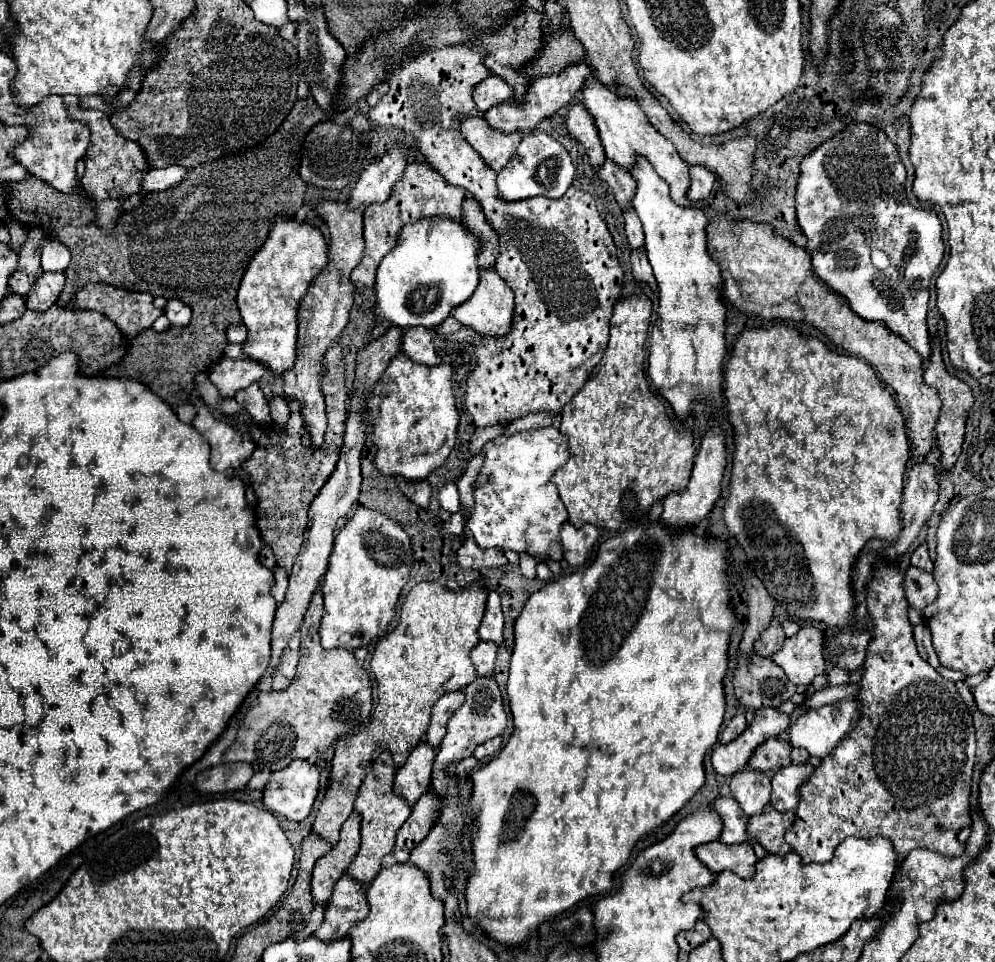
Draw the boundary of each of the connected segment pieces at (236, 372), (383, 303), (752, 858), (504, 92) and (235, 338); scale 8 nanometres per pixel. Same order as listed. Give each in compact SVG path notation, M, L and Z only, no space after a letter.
M223 358L211 368L209 378L219 388L223 398L233 398L237 390L247 388L251 382L257 382L265 374L265 370L267 366L251 358L245 358L245 360Z
M425 218L409 224L399 234L399 244L381 260L375 282L373 316L397 328L425 326L433 330L453 306L465 302L479 282L477 240L461 222L449 218Z
M713 840L713 842L697 846L695 856L709 868L711 874L729 870L741 878L751 878L755 870L755 862L757 862L757 856L753 854L753 848L749 842L723 844L719 840Z
M495 74L477 84L477 88L473 88L473 102L479 112L487 112L491 106L507 100L513 100L513 90L503 78Z
M231 325L226 330L226 336L230 343L243 343L247 338L247 329L244 325Z

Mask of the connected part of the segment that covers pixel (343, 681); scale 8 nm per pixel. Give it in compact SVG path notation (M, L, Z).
M315 590L311 604L307 608L307 614L301 624L301 646L299 646L299 664L297 664L297 676L291 680L291 684L285 690L261 690L257 696L257 704L253 704L237 728L235 742L227 748L223 754L223 762L249 762L253 764L255 772L275 772L285 768L291 760L297 758L309 758L315 752L325 752L327 746L333 744L335 738L341 736L341 732L347 732L349 726L355 726L359 720L361 724L369 720L371 716L371 680L369 674L357 664L357 658L343 648L325 650L319 644L319 620L323 616L323 594L321 590Z

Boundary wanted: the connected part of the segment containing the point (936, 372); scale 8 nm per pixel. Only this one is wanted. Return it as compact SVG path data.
M939 336L933 338L931 356L929 356L929 362L925 364L925 382L939 392L939 398L943 402L941 416L937 420L937 444L939 444L939 450L943 452L941 466L943 468L953 468L957 456L961 454L961 444L963 444L963 434L965 434L965 420L967 420L967 412L969 412L969 408L973 404L973 392L963 380L959 380L957 376L951 376L947 372L947 368L943 364L943 358L941 358Z

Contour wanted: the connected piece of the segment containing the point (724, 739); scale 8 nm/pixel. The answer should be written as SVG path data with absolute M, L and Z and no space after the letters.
M735 714L733 720L731 720L731 722L723 728L723 732L721 732L721 744L729 744L729 742L733 742L745 728L747 728L745 716L743 716L743 714Z

